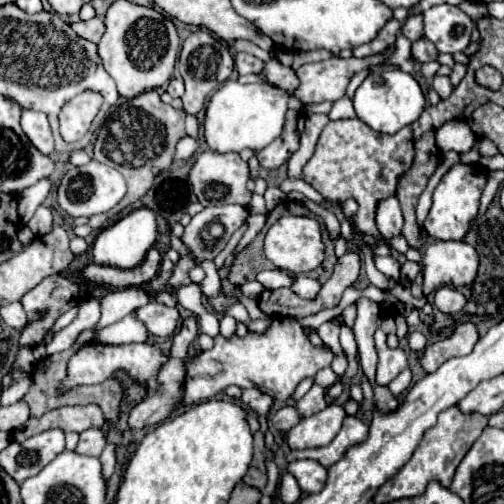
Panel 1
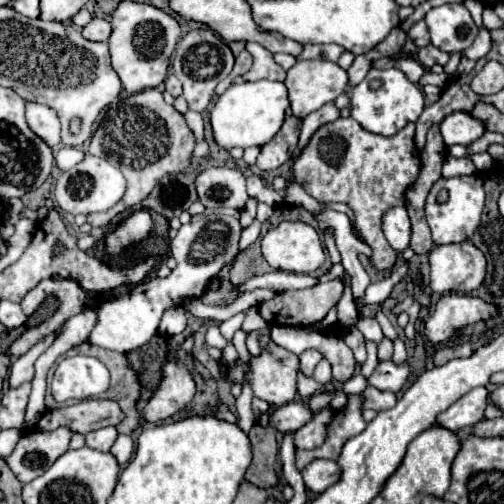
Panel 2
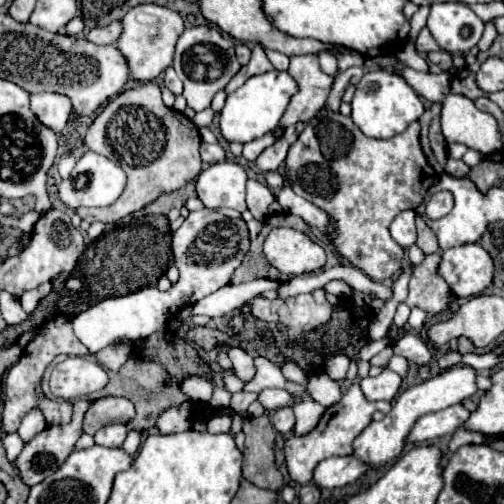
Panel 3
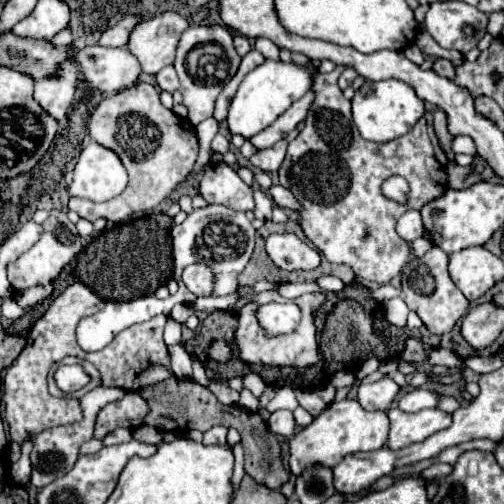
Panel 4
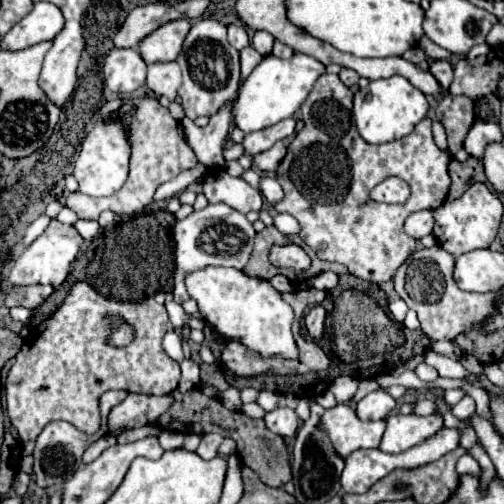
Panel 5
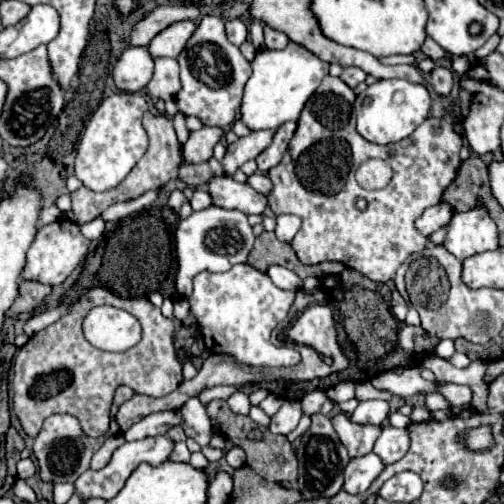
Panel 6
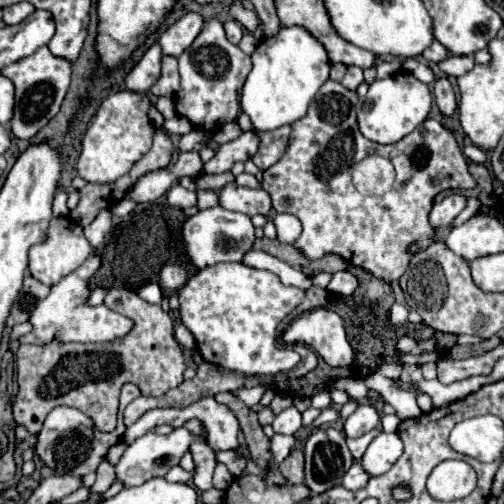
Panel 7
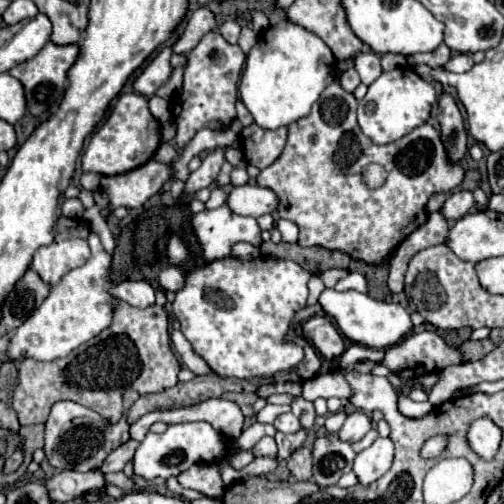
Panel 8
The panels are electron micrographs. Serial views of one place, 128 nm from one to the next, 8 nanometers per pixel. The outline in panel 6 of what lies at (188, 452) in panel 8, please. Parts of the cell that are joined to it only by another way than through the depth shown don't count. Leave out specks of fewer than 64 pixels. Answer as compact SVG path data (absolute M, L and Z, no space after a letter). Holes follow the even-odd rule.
M154 436L154 438L144 438L144 440L136 440L136 442L124 442L120 448L116 448L116 452L112 454L110 462L100 468L100 470L86 470L82 476L76 478L74 482L74 488L76 488L76 494L82 498L82 502L90 500L90 498L104 498L104 500L110 500L114 498L124 482L128 480L128 476L132 474L132 470L140 464L140 462L148 462L152 466L164 462L168 458L168 454L172 452L172 446L174 442L168 438L168 436Z

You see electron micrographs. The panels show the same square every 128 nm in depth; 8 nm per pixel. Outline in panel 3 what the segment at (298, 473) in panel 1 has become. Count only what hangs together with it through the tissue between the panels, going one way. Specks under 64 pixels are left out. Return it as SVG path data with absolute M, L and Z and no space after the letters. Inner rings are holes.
M354 456L344 458L326 458L322 460L312 476L312 482L318 488L344 488L356 480L360 480L366 474L368 466L360 464Z

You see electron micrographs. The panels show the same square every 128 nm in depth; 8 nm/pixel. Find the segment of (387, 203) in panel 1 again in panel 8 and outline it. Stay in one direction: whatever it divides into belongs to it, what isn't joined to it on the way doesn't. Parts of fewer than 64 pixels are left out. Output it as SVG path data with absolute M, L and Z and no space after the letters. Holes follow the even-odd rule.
M456 192L452 194L444 206L440 208L442 216L448 220L448 222L456 222L460 220L462 216L466 216L470 210L474 208L474 198L472 198L472 192Z

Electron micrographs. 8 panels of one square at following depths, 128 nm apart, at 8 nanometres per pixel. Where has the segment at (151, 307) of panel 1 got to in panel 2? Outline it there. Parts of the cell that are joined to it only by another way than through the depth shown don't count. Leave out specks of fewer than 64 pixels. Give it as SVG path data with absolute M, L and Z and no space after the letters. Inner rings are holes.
M174 306L174 308L170 308L170 310L164 312L160 328L158 328L158 334L162 334L162 336L166 336L166 334L174 336L174 334L180 334L184 328L186 328L184 308L182 306Z

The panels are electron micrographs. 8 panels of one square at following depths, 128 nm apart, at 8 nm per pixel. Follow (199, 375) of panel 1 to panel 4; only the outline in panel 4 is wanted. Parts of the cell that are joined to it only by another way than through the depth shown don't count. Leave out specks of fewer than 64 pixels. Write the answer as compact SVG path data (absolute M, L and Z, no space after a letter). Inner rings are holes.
M280 388L278 394L266 406L268 412L276 412L276 410L282 410L282 408L286 408L286 410L296 410L298 408L298 400L296 400L292 388Z

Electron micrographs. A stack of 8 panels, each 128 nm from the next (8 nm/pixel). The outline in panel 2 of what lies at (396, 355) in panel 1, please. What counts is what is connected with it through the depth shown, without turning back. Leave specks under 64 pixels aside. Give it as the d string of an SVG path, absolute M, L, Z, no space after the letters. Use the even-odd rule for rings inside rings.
M358 320L358 330L364 334L366 340L374 342L374 344L380 344L380 340L384 338L382 330L380 330L380 324L376 320ZM382 360L382 362L378 362L374 374L368 378L368 384L378 390L400 392L408 374L410 374L410 366L406 362L396 364L392 360Z

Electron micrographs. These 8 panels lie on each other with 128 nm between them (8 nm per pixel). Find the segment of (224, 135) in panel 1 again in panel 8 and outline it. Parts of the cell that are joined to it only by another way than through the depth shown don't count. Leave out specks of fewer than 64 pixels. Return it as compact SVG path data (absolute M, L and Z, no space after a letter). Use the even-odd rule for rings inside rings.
M282 20L270 26L248 52L246 68L240 80L240 100L250 110L260 128L276 130L308 116L320 92L334 80L336 60L330 48L314 32Z

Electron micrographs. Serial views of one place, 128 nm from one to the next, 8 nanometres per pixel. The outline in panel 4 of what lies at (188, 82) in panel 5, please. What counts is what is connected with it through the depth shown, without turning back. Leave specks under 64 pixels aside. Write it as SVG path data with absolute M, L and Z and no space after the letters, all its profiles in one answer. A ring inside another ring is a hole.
M192 24L188 30L182 32L178 48L176 48L176 62L174 68L178 72L180 78L180 92L184 96L184 106L188 108L188 120L196 126L202 120L206 120L208 116L212 116L214 112L214 102L220 94L220 90L224 88L224 84L228 84L228 80L236 74L240 66L240 56L236 54L234 46L232 46L232 32L224 26L198 26ZM192 50L202 50L202 56L198 58L196 68L188 68L188 54Z

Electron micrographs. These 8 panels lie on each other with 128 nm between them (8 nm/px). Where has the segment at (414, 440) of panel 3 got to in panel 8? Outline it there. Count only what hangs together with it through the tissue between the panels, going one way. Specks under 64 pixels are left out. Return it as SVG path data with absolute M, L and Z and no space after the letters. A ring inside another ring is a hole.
M378 438L372 446L356 454L354 472L360 484L372 484L384 476L394 460L394 442L390 438Z

